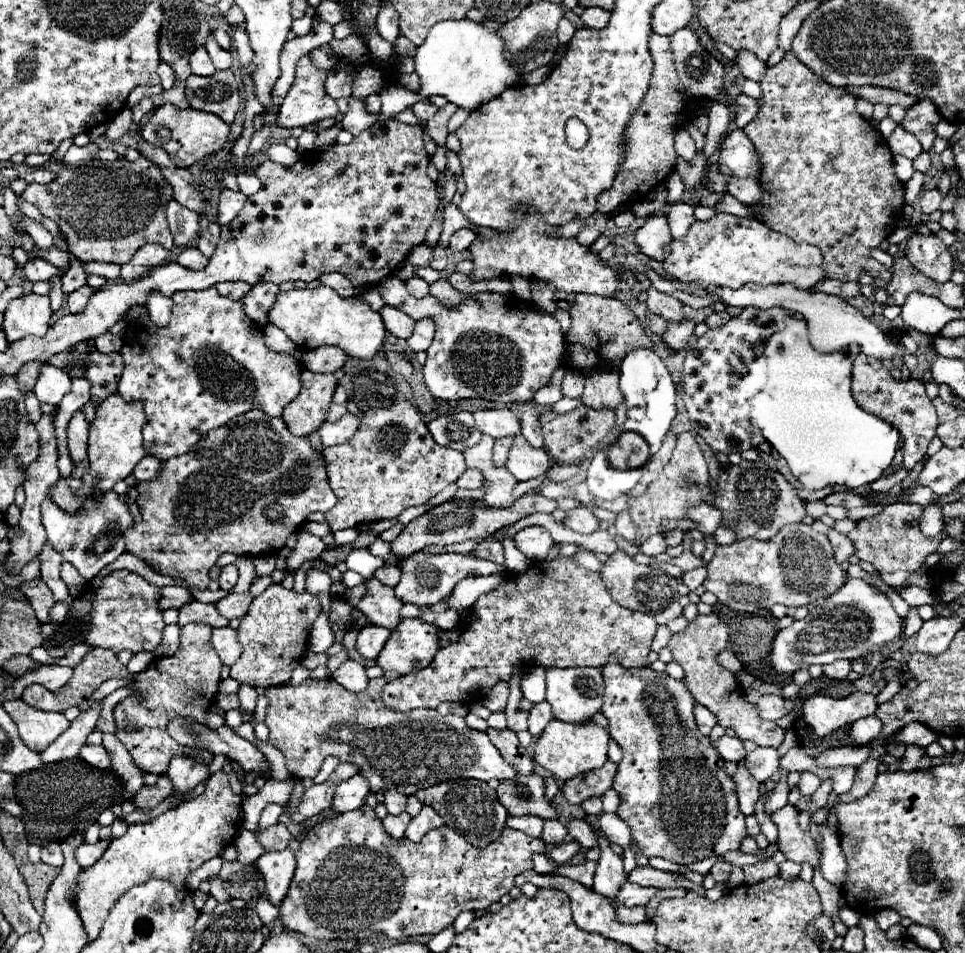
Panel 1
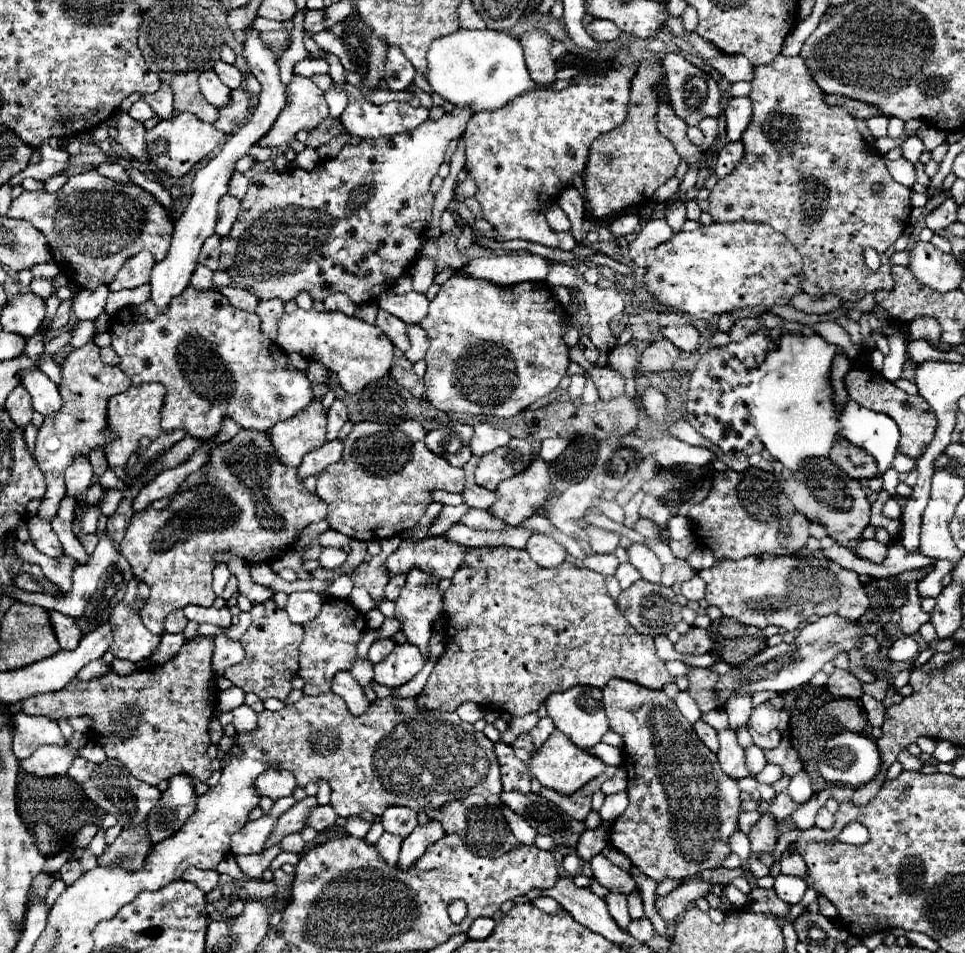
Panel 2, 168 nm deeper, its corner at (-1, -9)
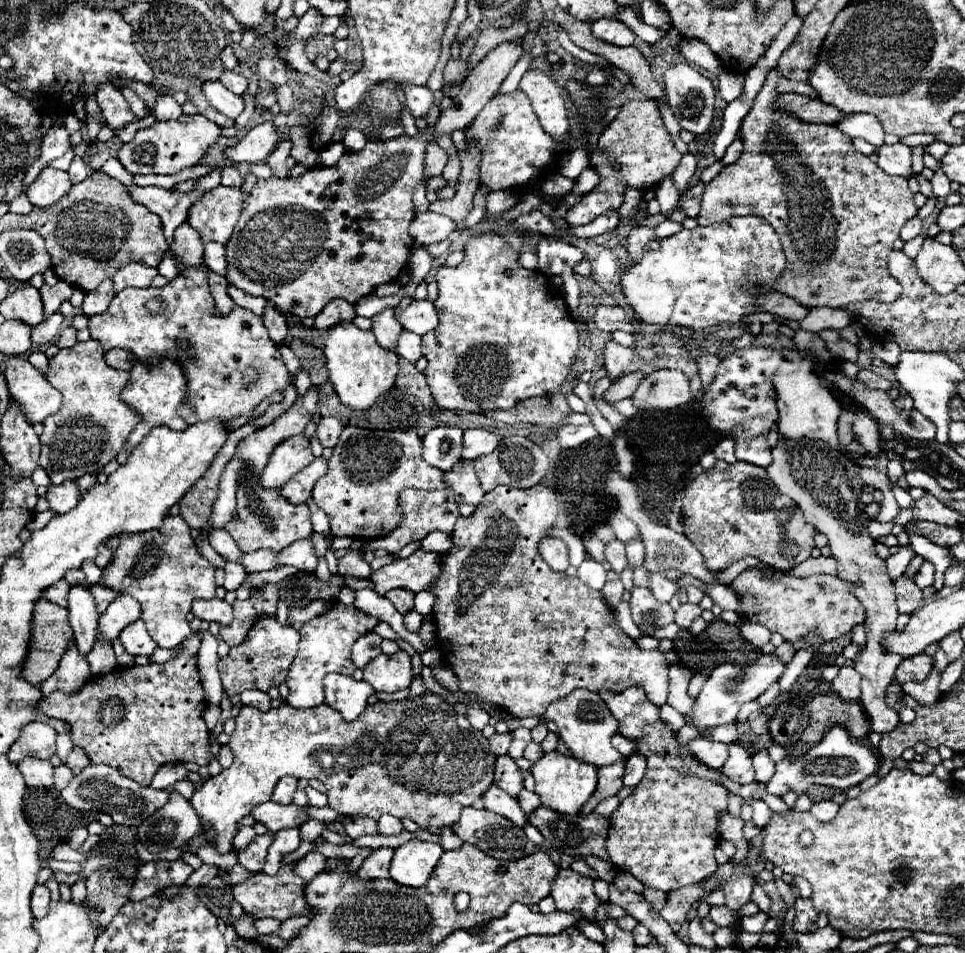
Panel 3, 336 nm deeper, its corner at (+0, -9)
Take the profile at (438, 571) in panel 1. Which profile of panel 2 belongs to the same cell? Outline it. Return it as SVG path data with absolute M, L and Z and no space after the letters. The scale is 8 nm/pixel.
M411 569L407 573L407 583L405 583L399 599L395 601L395 617L401 621L407 641L419 645L419 649L423 649L425 659L427 659L427 641L433 633L431 623L443 615L443 593L439 589L439 581L441 579L437 575L431 575L421 569Z

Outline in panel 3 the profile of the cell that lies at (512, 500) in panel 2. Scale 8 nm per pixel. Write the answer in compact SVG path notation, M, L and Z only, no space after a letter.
M498 485L498 489L490 491L484 495L484 499L480 501L480 505L476 507L476 511L470 517L458 517L454 533L452 533L452 547L442 553L440 559L440 575L436 577L436 581L428 587L430 593L436 595L436 601L432 605L432 619L436 625L436 635L438 635L438 647L442 647L440 651L444 653L446 663L452 667L452 671L458 675L460 679L460 691L476 691L482 695L482 699L510 711L514 717L540 717L546 713L548 705L556 699L566 697L568 693L572 693L574 689L588 689L588 691L600 691L600 689L608 689L614 693L622 693L628 687L642 687L646 691L646 697L662 707L666 703L668 697L668 665L666 659L660 651L642 651L636 647L634 639L630 639L616 623L612 607L606 603L606 599L602 597L600 591L584 585L578 577L568 577L566 573L558 573L552 571L548 567L548 563L540 557L538 545L544 537L548 537L548 531L554 527L558 519L558 501L552 489L548 489L546 485L536 485L530 489L510 489L506 485Z

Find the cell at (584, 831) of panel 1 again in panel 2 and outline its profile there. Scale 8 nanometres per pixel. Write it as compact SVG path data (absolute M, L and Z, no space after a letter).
M599 853L589 863L591 863L591 869L593 869L593 877L603 887L607 887L609 891L619 891L619 893L625 893L625 895L629 895L631 891L637 891L637 885L631 879L631 875L621 871L619 867L615 867L605 855Z

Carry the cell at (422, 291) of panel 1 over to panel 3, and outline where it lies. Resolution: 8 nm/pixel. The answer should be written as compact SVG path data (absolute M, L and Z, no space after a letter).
M412 299L412 303L406 309L396 307L394 311L396 311L398 321L404 325L404 329L412 333L426 335L438 327L438 313L430 301Z

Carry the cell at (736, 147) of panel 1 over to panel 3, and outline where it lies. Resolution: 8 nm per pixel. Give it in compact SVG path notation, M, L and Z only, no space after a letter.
M736 137L736 139L732 141L732 145L726 149L726 155L722 157L722 163L724 163L724 165L734 163L734 161L740 157L740 153L742 153L742 139Z

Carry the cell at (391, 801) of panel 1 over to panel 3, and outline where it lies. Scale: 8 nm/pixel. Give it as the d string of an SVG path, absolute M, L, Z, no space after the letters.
M382 815L382 817L378 819L378 833L380 833L380 835L398 835L402 829L404 829L404 827L402 827L400 819L396 819L396 817Z

